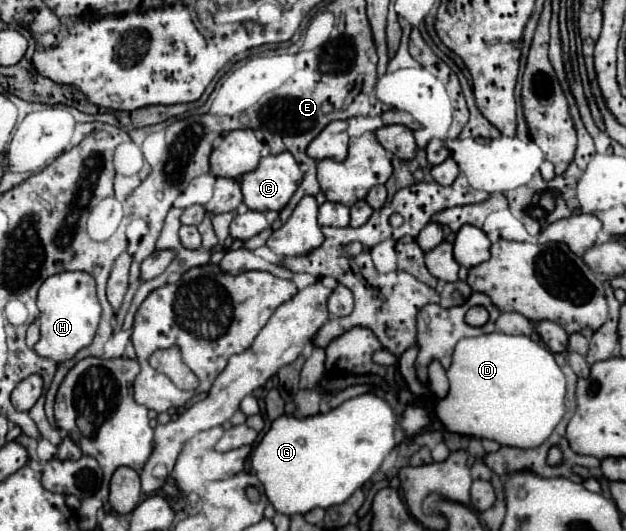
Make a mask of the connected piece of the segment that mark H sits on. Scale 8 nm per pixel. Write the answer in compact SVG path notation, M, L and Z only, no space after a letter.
M71 271L47 277L39 289L37 307L41 311L39 315L41 339L35 345L39 357L61 363L75 357L81 349L91 345L101 317L101 305L95 295L95 281L89 273Z

